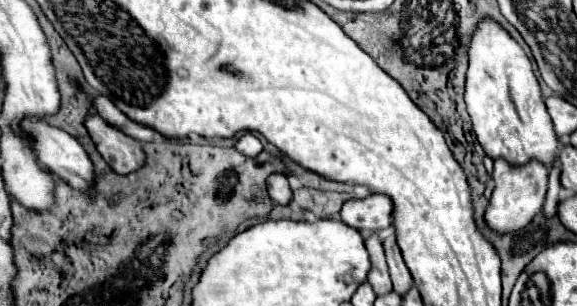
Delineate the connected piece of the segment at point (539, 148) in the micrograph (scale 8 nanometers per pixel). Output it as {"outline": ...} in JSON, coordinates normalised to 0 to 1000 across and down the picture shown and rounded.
{"outline":[[[837,56],[816,114],[806,337],[823,441],[851,520],[872,513],[889,539],[934,520],[951,539],[965,513],[965,448],[920,199],[854,56]]]}

